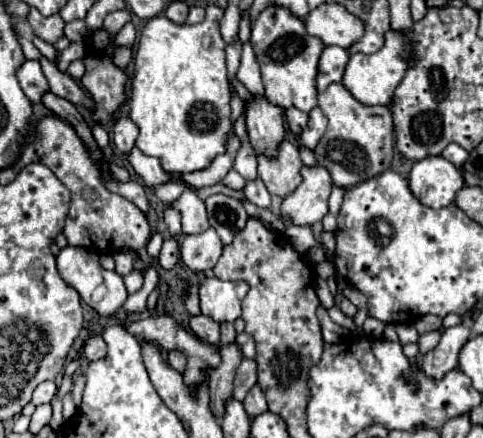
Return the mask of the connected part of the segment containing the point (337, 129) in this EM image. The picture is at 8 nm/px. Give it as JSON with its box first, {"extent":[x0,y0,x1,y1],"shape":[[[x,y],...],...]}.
{"extent":[313,83,395,189],"shape":[[[333,83],[323,93],[319,93],[319,109],[325,113],[328,127],[313,153],[317,163],[331,173],[333,185],[349,189],[389,169],[395,151],[393,119],[387,107],[363,105],[341,83]]]}

